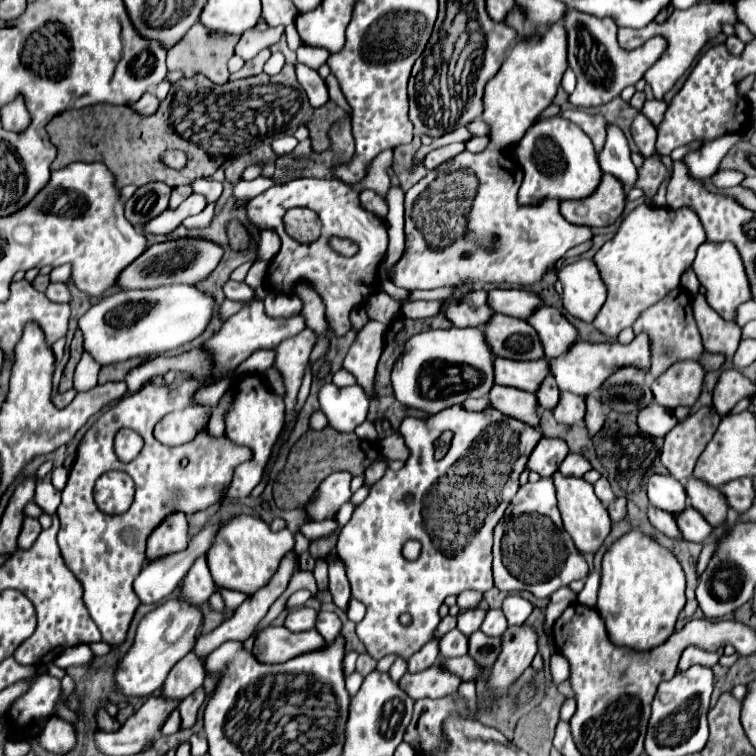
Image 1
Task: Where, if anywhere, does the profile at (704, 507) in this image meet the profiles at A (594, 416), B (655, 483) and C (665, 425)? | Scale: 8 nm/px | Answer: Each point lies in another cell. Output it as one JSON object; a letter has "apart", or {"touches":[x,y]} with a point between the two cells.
{"A":"apart","B":{"touches":[687,495]},"C":"apart"}

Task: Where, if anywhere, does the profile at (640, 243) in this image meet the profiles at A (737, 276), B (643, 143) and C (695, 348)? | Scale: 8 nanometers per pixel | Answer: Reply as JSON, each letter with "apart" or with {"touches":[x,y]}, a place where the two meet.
{"A":{"touches":[696,251]},"B":"apart","C":{"touches":[653,304]}}

